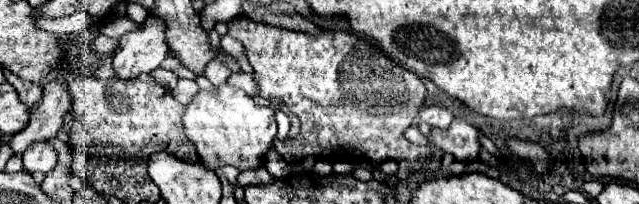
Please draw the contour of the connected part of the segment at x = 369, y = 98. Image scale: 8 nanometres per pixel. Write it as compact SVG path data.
M240 16L240 18L232 20L232 22L228 22L228 34L234 36L234 38L238 38L238 40L244 44L244 48L246 48L246 52L248 52L250 66L252 66L252 70L254 70L254 80L256 80L256 84L258 84L260 96L262 96L262 98L270 98L270 100L278 98L292 114L298 116L298 120L300 120L300 134L298 134L296 138L292 138L292 140L296 140L296 142L320 144L320 150L322 150L320 156L326 158L326 160L330 160L330 162L334 162L334 158L336 158L336 160L358 160L358 158L360 158L360 160L368 160L368 162L372 162L372 164L380 164L382 160L396 160L398 166L400 166L398 178L408 178L408 174L412 172L412 168L430 168L430 170L434 170L434 168L440 166L442 154L436 154L436 148L434 148L434 146L416 146L416 144L408 142L408 140L402 136L402 132L412 124L414 116L418 114L418 106L420 106L420 102L422 102L424 96L426 96L426 88L424 88L422 78L418 78L416 74L408 72L408 70L402 68L402 66L396 66L392 60L386 60L386 56L384 56L376 46L372 46L370 42L360 40L360 38L356 38L356 36L352 36L352 34L346 34L346 32L324 32L322 36L310 36L310 34L302 34L302 32L290 32L290 30L284 30L284 28L278 28L278 26L262 26L262 24L250 22L246 16Z

